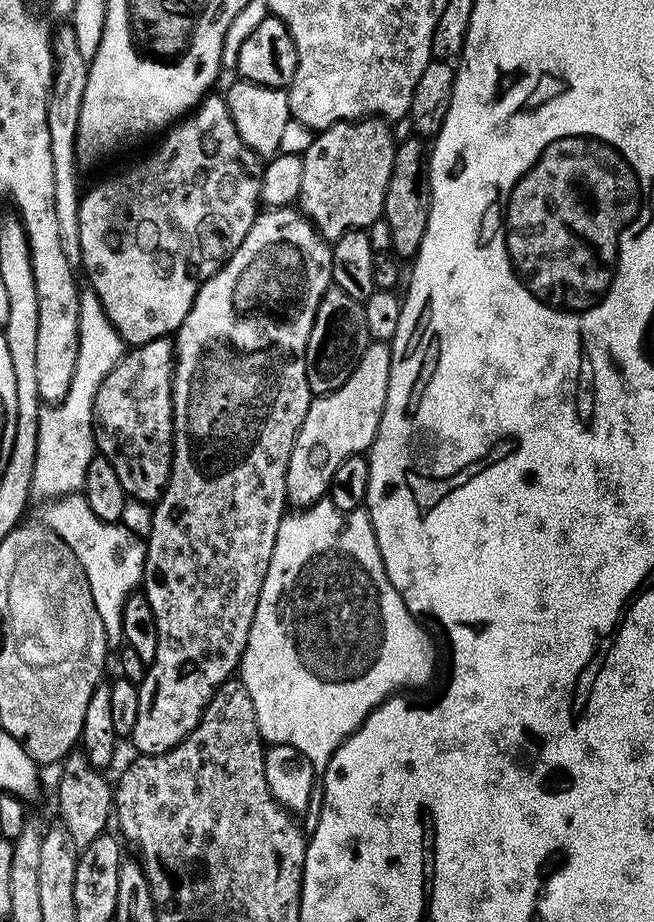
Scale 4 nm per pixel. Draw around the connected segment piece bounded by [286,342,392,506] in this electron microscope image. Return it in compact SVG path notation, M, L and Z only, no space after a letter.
M384 342L369 343L350 378L346 378L338 390L325 392L313 399L296 435L294 450L290 450L290 466L286 470L289 505L307 506L325 499L334 470L338 470L346 458L367 453L371 449L386 406L391 365L391 347Z

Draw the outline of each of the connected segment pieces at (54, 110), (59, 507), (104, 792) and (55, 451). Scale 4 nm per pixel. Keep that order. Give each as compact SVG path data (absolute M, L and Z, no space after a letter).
M71 26L55 29L52 41L52 59L54 71L52 73L52 92L48 95L46 122L50 130L50 158L54 158L54 206L58 214L58 230L62 238L62 250L68 260L76 262L80 259L80 198L82 195L80 190L76 190L76 167L78 167L76 135L78 134L78 110L82 110L82 94L86 94L89 61L82 58Z
M82 494L64 496L46 505L42 520L51 532L66 542L66 546L70 546L70 550L74 550L78 562L82 562L82 570L86 570L90 582L90 594L94 594L94 606L98 606L109 641L119 641L122 637L122 606L126 598L141 587L144 579L145 541L141 537L139 540L127 528L127 523L111 524L99 520Z
M73 750L64 757L60 768L60 781L56 784L56 804L60 807L59 823L68 832L68 838L77 849L85 848L94 838L105 835L108 818L114 808L114 788L101 769L95 768L90 761L85 758L83 751Z
M91 290L80 293L78 314L80 345L78 360L70 390L58 404L45 407L38 422L38 456L34 462L33 493L39 496L64 496L67 492L79 493L84 486L86 466L94 455L94 417L92 407L98 386L120 361L126 345L116 332L116 327L104 313L98 294Z

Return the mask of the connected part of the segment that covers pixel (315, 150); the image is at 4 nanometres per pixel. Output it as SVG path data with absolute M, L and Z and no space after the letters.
M365 118L359 122L341 122L313 135L312 144L302 157L302 190L298 208L316 225L323 239L335 242L339 236L353 230L367 229L384 214L386 186L390 182L397 141L392 140L389 125L380 118Z

